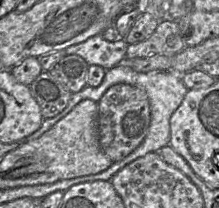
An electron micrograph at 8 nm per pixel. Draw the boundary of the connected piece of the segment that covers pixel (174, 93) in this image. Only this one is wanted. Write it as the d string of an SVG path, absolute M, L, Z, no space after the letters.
M121 63L109 70L106 70L106 75L99 86L90 87L87 85L81 91L77 93L72 93L72 97L70 98L67 107L61 113L52 118L43 119L41 127L37 131L29 135L20 144L25 144L43 135L64 116L66 116L82 100L90 99L99 103L100 99L105 94L105 92L115 84L129 84L140 87L146 91L151 107L151 124L144 141L132 153L130 153L128 156L118 162L113 162L111 167L109 167L104 172L94 175L88 175L87 181L83 181L82 183L93 181L110 181L117 172L119 172L132 161L136 160L137 158L143 157L148 153L158 153L163 147L168 146L171 140L170 119L174 112L181 106L186 94L189 91L182 81L182 76L177 75L174 72L136 72L128 65Z

